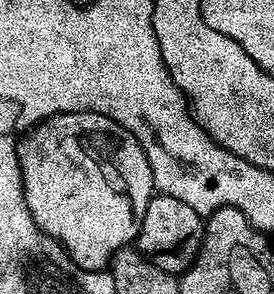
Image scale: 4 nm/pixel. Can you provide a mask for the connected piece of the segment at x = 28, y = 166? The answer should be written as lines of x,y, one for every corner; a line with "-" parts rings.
58,113
56,117
50,117
48,121
42,121
20,140
19,166
23,172
23,190
25,191
27,206
37,223
37,227
45,235
49,235
52,239
58,241
67,250
71,258
75,260
75,264
80,265
82,269
87,269
90,273
106,270
111,264
112,257
119,250
128,248
138,238
141,219
145,219
145,207
149,207
155,184
153,183
147,153
141,147
141,143
137,143
137,139
113,119
109,119
100,113

